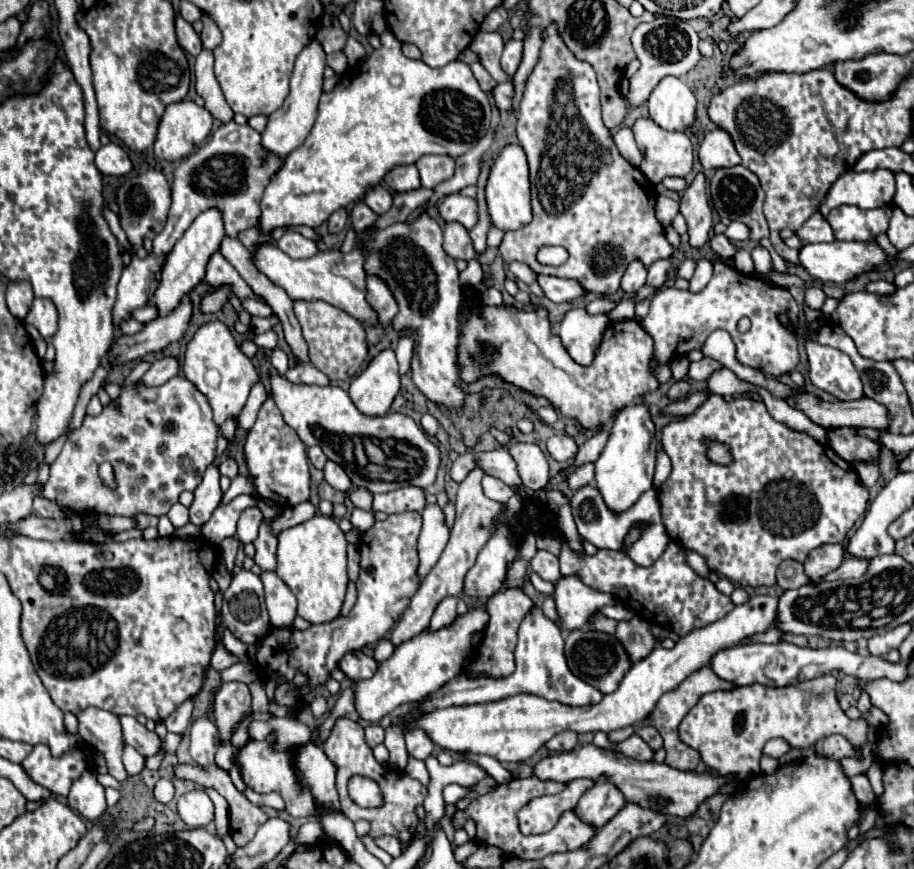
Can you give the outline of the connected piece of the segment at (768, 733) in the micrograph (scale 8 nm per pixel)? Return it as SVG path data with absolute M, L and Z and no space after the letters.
M833 674L817 676L813 680L803 680L801 684L789 684L789 686L765 686L765 684L751 684L751 686L739 686L733 690L717 690L701 696L701 700L689 710L689 714L679 724L679 736L681 742L695 748L701 754L701 760L707 768L715 770L719 776L735 776L739 782L751 780L753 772L759 774L759 760L761 760L761 748L771 738L783 738L789 742L791 748L809 748L817 744L819 740L831 736L831 734L843 734L853 746L863 746L867 742L867 722L863 720L849 720L845 712L841 710L837 698L835 698L835 684L837 678Z

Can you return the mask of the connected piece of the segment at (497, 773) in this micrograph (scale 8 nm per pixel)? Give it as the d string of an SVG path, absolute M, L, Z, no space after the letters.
M465 754L465 758L479 764L483 770L487 770L487 774L493 776L499 784L509 784L511 774L495 758L491 758L491 756L471 756L471 754Z

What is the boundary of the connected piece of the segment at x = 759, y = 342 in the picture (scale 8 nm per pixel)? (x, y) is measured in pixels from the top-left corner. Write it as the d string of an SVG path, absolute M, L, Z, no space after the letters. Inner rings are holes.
M721 260L715 262L713 278L699 294L691 294L689 290L679 290L675 286L655 292L651 298L651 310L641 322L641 326L653 336L655 356L661 364L667 364L675 356L683 356L689 350L699 350L705 338L717 328L723 328L731 334L737 346L737 360L745 366L757 368L769 376L779 378L793 372L799 364L799 306L789 294L789 290L763 282L763 278L759 276L737 272L725 266ZM779 314L787 314L789 320L795 320L795 330L781 324ZM743 316L751 320L751 328L745 334L737 330L737 322Z

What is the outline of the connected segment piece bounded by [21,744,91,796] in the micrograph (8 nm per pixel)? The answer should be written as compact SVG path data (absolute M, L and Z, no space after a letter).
M43 744L33 746L33 752L21 762L23 770L27 772L27 776L29 776L35 784L47 788L49 792L53 792L53 794L57 794L57 796L67 796L67 794L69 794L69 788L71 788L71 782L73 782L85 768L89 768L89 764L91 764L91 750L87 750L87 748L67 752L67 754L63 754L61 758L51 758L49 748L43 746Z

